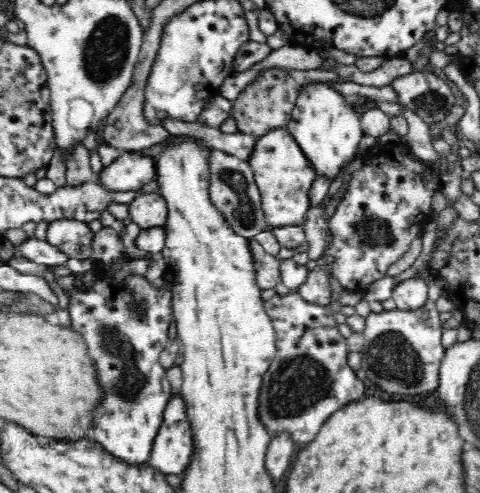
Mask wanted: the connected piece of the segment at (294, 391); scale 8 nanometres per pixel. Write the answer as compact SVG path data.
M297 291L286 296L276 294L263 305L277 336L277 354L261 382L260 396L257 398L257 418L270 434L285 433L296 445L308 444L316 438L318 430L328 420L328 416L332 416L332 412L340 410L349 401L364 396L365 385L348 366L347 357L350 352L347 340L338 331L338 324L335 323L334 313L329 305L309 303Z

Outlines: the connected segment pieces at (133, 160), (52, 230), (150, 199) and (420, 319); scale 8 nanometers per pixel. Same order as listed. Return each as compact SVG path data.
M126 151L113 160L112 164L103 167L99 180L105 188L112 190L112 194L140 190L156 177L156 171L153 170L154 160L152 156Z
M76 220L54 221L46 230L46 241L60 249L69 258L91 259L94 247L94 232L90 231L87 222Z
M143 193L136 196L130 203L128 218L131 218L133 223L141 229L164 227L166 217L168 217L168 208L160 194Z
M429 279L426 304L416 309L372 311L365 318L364 344L360 350L361 369L366 378L388 394L424 396L436 390L439 368L447 350L442 346L442 321L436 309L436 300L445 294L444 280Z

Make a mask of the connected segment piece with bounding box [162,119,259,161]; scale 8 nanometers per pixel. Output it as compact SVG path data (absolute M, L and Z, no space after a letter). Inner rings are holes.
M167 119L162 126L170 134L187 134L194 138L200 138L207 141L212 149L226 152L226 154L238 157L248 161L254 152L254 146L259 140L258 137L234 132L234 134L225 134L218 128L211 128L207 124L198 122L183 122L178 120Z

